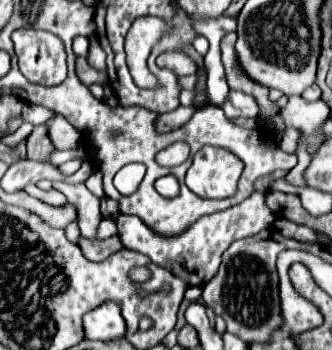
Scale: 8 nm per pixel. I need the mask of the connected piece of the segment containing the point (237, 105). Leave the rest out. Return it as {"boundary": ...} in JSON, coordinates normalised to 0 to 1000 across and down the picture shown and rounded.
{"boundary":[[[690,257],[666,309],[690,337],[774,337],[780,331],[774,291],[756,274],[738,274],[732,263],[714,263],[714,257]]]}

